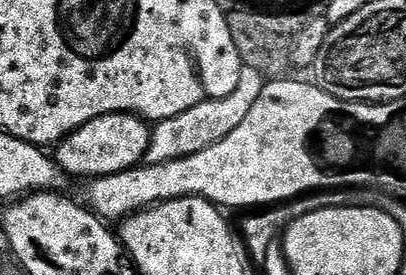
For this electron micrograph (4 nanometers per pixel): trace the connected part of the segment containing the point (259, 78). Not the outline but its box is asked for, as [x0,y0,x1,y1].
[145,67,264,165]

